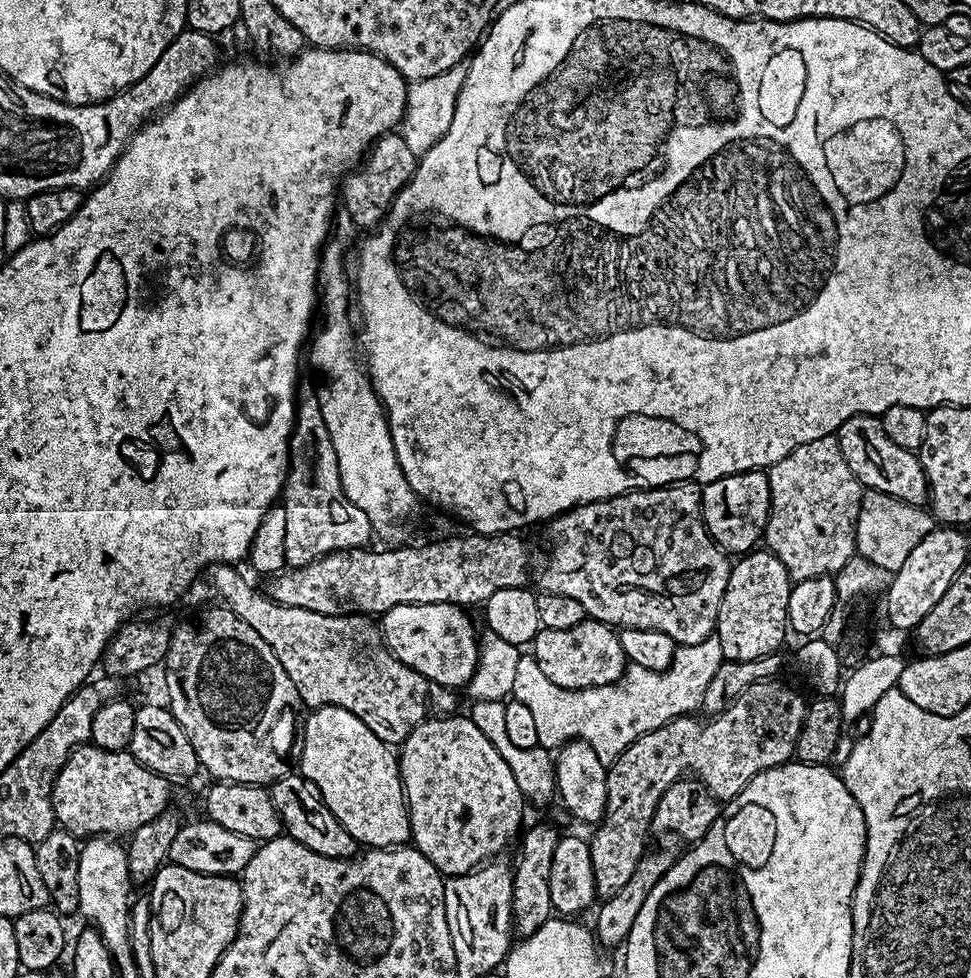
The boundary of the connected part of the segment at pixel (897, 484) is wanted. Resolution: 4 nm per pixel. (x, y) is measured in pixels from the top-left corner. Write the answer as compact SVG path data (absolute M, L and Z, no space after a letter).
M855 416L846 418L834 433L838 446L842 446L842 458L854 473L854 478L865 489L890 494L907 504L928 504L928 483L920 465L920 457L910 450L902 450L895 442L886 438L879 416Z

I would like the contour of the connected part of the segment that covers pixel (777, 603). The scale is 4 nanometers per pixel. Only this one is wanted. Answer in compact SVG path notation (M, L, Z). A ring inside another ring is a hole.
M753 550L743 553L740 561L732 564L732 573L726 582L726 594L722 594L722 606L718 610L715 635L722 646L725 660L750 662L754 658L766 658L766 654L774 654L783 649L784 635L789 635L788 607L794 581L788 577L786 566L778 562L773 552Z

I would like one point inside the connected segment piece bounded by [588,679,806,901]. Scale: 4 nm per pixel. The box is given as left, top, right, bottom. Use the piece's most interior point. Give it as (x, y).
(759, 731)

